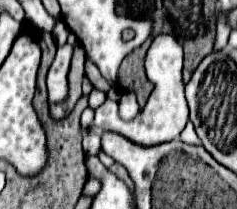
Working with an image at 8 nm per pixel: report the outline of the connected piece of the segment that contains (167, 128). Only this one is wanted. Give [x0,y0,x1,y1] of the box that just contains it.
[94,33,188,147]

